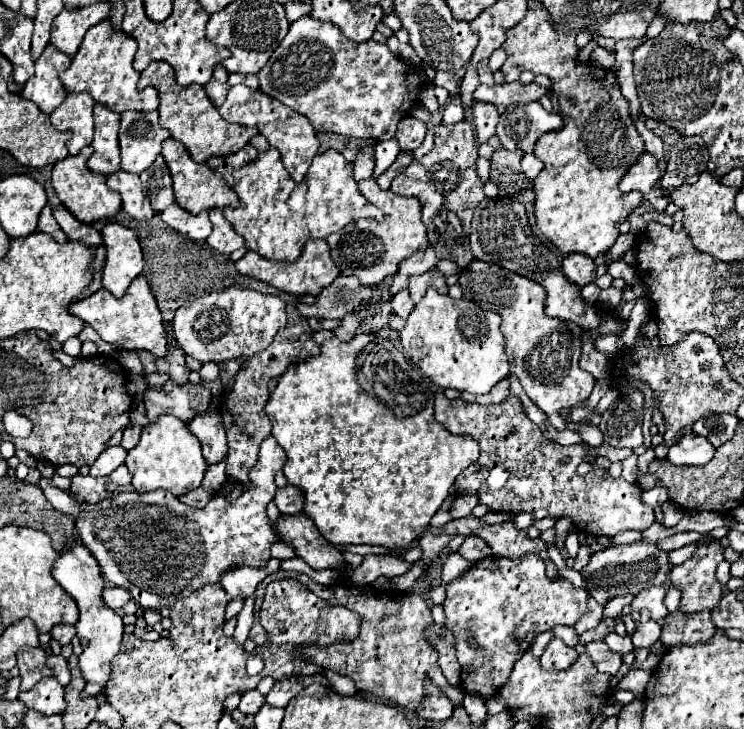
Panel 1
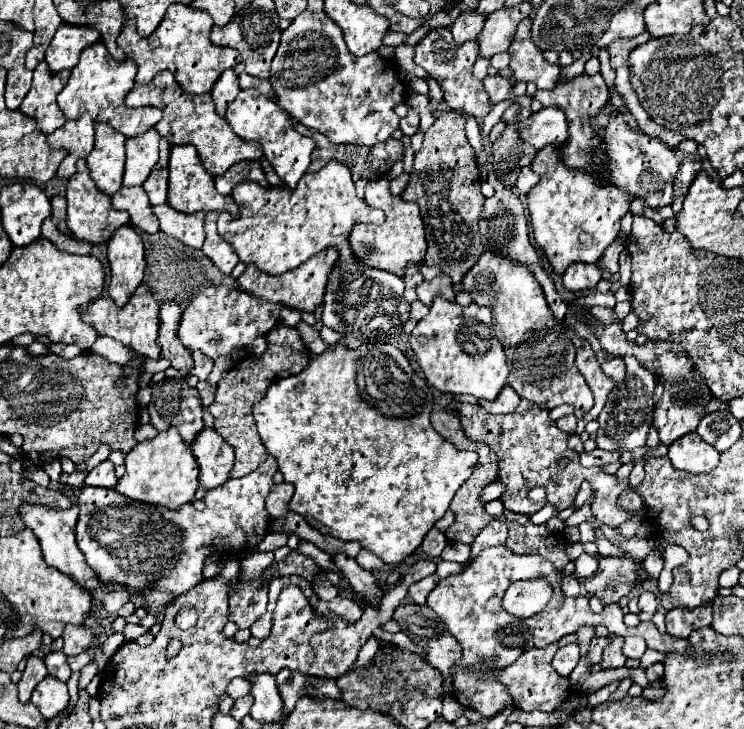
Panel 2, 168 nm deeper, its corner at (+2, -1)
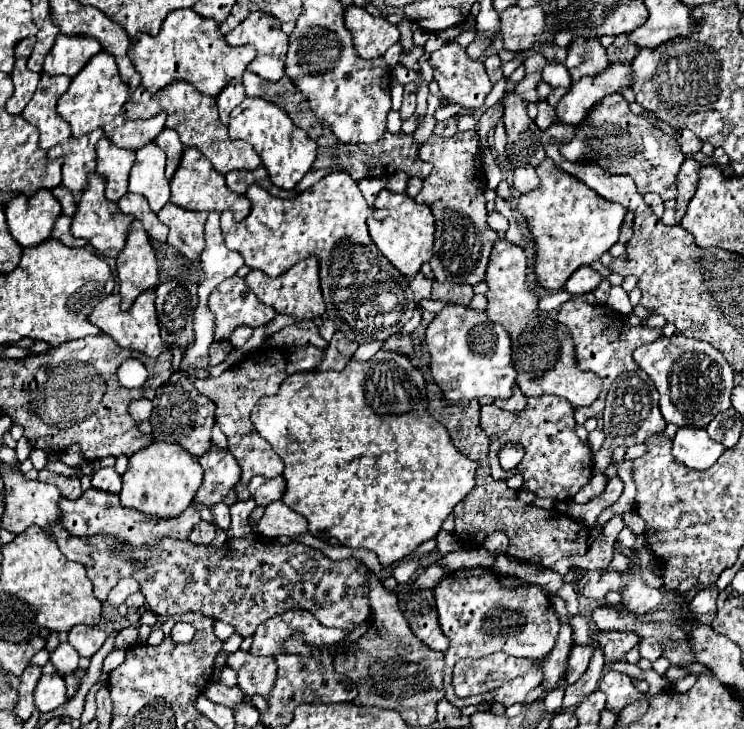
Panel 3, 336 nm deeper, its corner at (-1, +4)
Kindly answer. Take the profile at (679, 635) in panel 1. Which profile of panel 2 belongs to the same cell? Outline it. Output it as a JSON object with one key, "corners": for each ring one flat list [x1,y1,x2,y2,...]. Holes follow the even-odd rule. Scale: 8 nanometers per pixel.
{"corners":[[705,604,705,608,693,608,693,610,677,608,677,610,669,610,665,614,665,622,667,622,667,632,671,636,687,638,693,630,711,626,711,606]]}

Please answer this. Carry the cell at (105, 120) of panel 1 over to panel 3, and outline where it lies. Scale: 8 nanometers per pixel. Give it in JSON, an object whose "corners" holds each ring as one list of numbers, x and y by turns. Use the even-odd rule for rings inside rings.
{"corners":[[106,135,96,143,96,171,106,179,106,199,118,201,128,191,128,173,134,163,132,149,120,149]]}

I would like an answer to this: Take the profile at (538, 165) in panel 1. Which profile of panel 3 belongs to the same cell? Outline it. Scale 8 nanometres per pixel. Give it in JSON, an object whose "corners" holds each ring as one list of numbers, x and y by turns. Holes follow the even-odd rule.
{"corners":[[520,167,514,169,514,187,518,193,528,193,532,189,536,189,540,183,534,167]]}

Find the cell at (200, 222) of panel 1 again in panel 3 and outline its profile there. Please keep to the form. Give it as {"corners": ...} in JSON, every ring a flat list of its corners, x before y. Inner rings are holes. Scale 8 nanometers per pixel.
{"corners":[[166,203,164,209,158,211,158,219,170,227,168,243,188,259,200,257,204,249,206,217,208,217,206,211,188,211,176,207,174,203]]}

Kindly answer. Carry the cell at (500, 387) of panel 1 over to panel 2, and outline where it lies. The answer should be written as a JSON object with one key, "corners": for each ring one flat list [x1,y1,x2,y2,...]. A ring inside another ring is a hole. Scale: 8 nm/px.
{"corners":[[505,386,505,388,501,390,501,394,497,396,497,400,493,400,493,402,483,400,481,406,483,406,489,414,509,414,509,412,515,412,519,400,521,400,521,398,517,396,517,392,513,392,511,386]]}

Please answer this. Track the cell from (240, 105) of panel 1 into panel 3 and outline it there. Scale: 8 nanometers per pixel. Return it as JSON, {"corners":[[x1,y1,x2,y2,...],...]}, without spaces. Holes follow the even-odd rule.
{"corners":[[246,97,238,107,234,107,230,113,228,131,232,139,244,139,252,143,262,159,262,165,268,169,272,183,280,189,294,189,316,159,316,141,310,139,306,131,296,127,284,109,262,97]]}

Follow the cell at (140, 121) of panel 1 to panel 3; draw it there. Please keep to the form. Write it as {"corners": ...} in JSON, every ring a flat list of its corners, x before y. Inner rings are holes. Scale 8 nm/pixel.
{"corners":[[152,141,136,149,136,161,130,171,130,191,148,199,150,209,160,211,170,199,170,187,164,177,164,151]]}

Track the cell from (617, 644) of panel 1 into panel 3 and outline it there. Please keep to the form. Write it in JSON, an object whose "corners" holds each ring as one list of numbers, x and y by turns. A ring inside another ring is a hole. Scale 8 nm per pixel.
{"corners":[[642,637,638,643,638,651,640,651,640,657,650,659,650,661,656,661,662,655,660,645,652,637]]}

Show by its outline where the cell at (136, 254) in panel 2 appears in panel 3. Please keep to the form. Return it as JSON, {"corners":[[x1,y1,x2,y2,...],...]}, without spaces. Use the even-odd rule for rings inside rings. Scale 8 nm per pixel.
{"corners":[[132,221,128,227,128,237,122,253,118,255,118,279,122,295,122,311,128,311,134,299,158,285,158,265,156,255,150,245,148,233,140,221]]}

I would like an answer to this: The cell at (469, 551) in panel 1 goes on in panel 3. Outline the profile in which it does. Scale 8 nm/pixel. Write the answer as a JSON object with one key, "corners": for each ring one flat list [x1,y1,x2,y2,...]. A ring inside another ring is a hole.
{"corners":[[494,531,486,537,486,541,482,543,486,551,490,553,506,553,508,547,508,535,504,531]]}

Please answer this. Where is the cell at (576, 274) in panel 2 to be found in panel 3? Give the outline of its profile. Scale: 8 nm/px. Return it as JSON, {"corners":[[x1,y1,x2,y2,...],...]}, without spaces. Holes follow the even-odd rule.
{"corners":[[584,265,570,275,570,279,566,281,566,289,572,295,584,295,584,293,594,291,600,285,600,281,602,281,602,277,592,267]]}

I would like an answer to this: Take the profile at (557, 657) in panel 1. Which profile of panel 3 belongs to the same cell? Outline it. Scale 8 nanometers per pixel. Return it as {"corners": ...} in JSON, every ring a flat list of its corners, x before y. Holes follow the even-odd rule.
{"corners":[[574,645,572,651,570,651,570,657,568,657,568,671,566,671,566,683,574,683,582,673,584,669,588,667,588,661,590,661,590,655,592,655,592,647,586,647,586,645]]}

